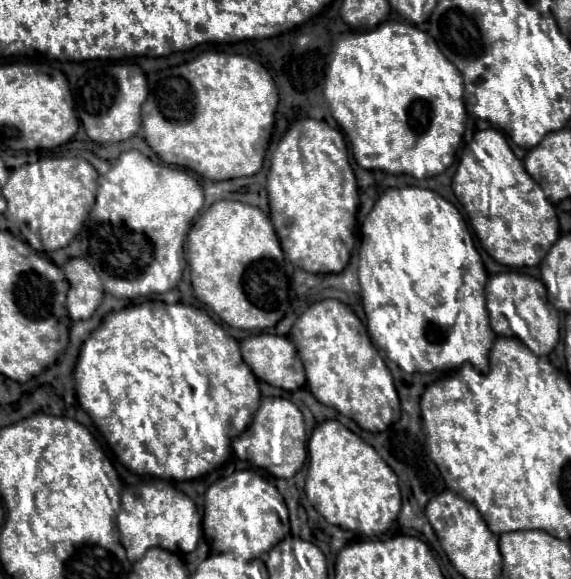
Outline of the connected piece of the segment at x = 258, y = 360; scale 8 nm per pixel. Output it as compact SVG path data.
M266 332L254 333L240 342L240 350L244 362L252 368L258 380L264 380L282 390L298 390L305 385L304 367L296 356L296 348L290 338Z

